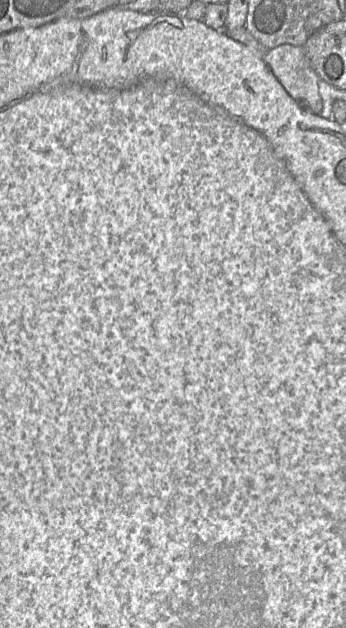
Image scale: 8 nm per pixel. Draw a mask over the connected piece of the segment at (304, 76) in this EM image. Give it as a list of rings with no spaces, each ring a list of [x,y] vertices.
[[[282,44],[264,50],[264,60],[299,107],[304,99],[308,112],[321,114],[323,102],[318,87],[320,78],[309,64],[303,47]]]

